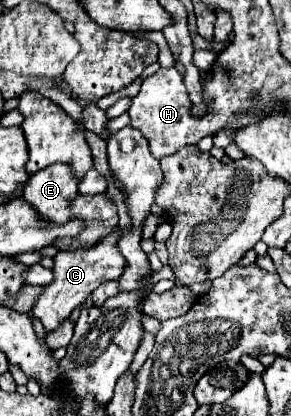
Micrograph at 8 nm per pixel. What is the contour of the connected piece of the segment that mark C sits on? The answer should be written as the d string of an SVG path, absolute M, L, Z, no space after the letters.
M118 232L106 236L106 240L102 244L96 244L90 250L76 250L76 252L58 252L54 256L54 280L46 286L42 286L42 294L38 296L38 300L34 302L30 316L40 320L42 326L46 328L46 332L54 330L60 326L60 322L64 322L70 312L74 308L78 308L92 290L96 290L102 282L106 280L116 280L118 274L122 274L122 254L118 254L116 248L116 240L118 240Z

